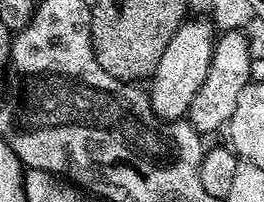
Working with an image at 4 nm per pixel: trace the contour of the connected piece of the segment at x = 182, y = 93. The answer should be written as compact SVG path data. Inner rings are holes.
M206 19L190 20L183 20L176 35L172 35L172 43L164 47L164 55L160 55L160 63L148 81L152 111L156 111L161 121L180 121L189 114L192 99L196 99L196 91L200 91L204 75L208 75L208 67L212 63L216 33L211 22Z

